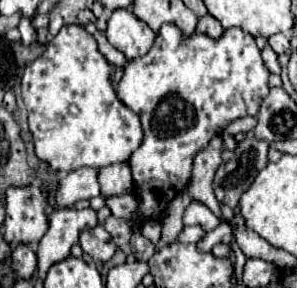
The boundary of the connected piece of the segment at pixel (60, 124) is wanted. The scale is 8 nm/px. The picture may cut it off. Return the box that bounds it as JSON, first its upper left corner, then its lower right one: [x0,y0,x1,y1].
[22,25,142,173]

